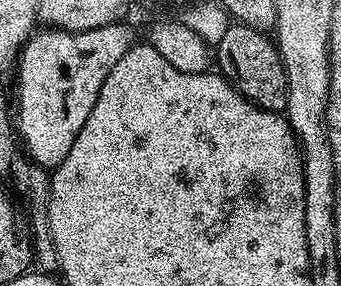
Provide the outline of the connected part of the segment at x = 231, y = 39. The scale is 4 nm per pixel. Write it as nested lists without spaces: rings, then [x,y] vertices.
[[[231,23],[216,46],[216,68],[246,100],[279,114],[286,111],[286,75],[277,43],[265,31]]]

